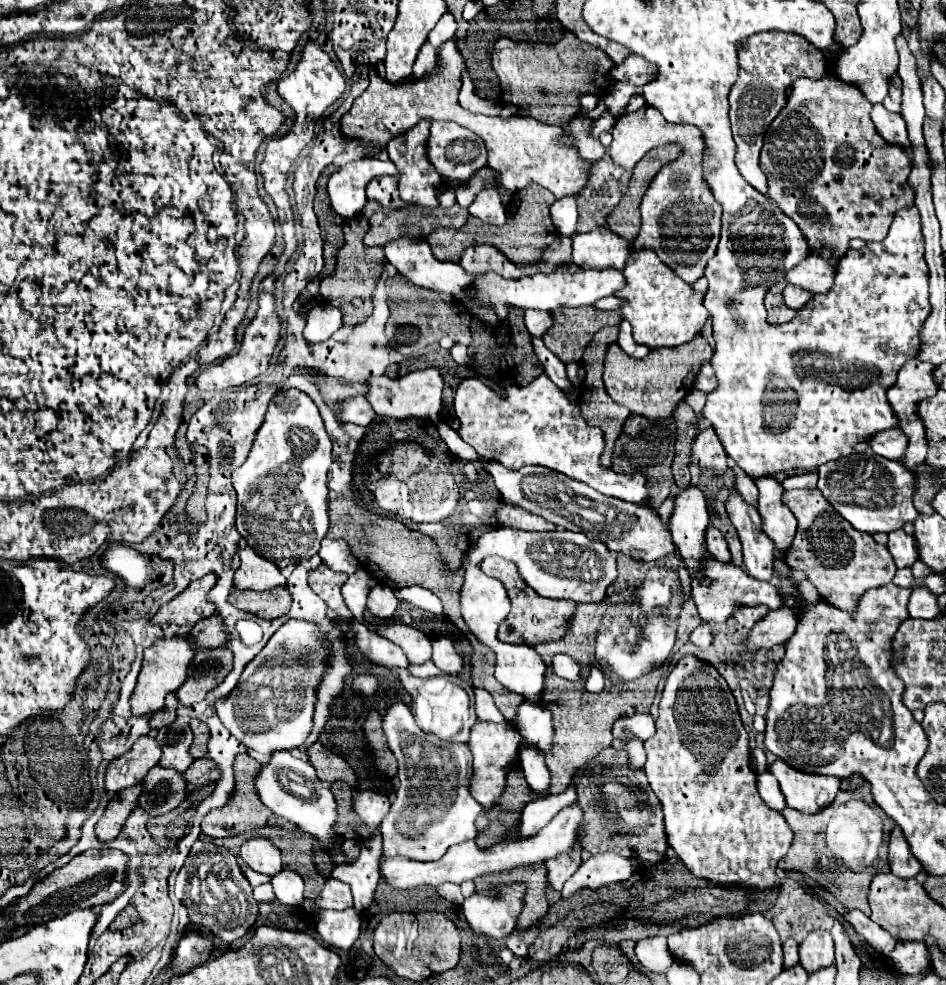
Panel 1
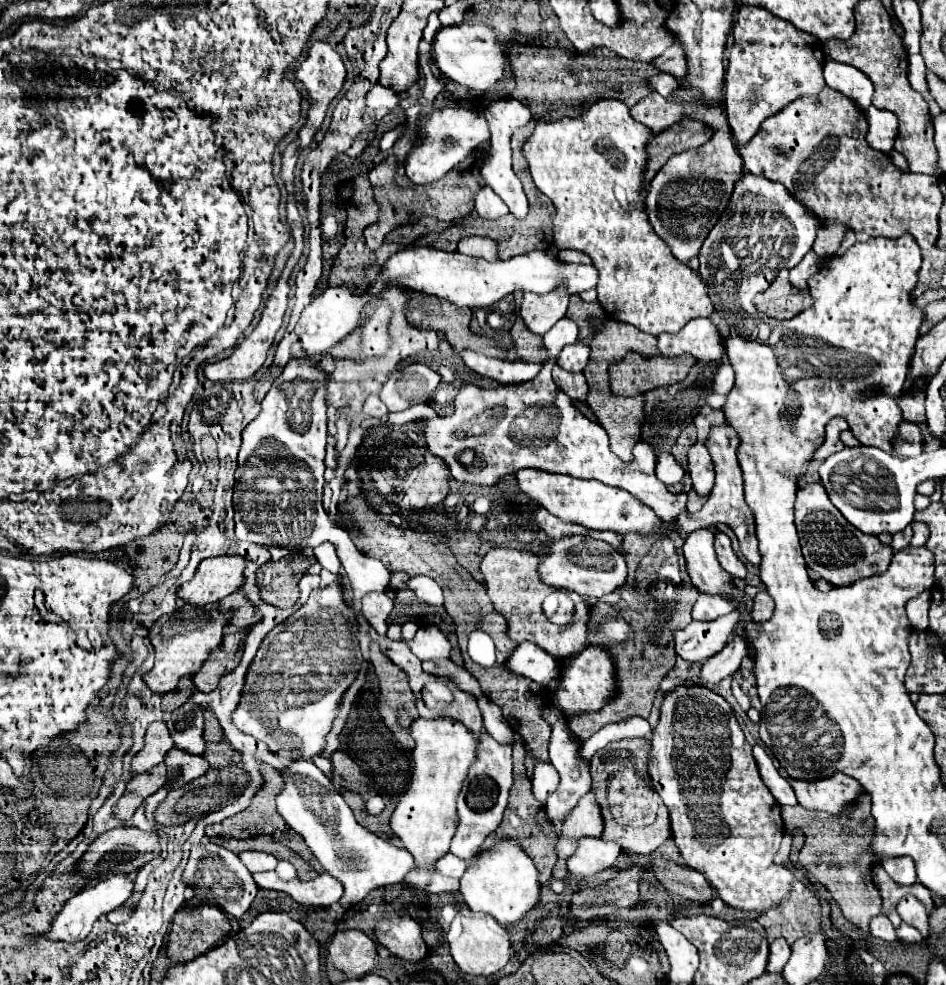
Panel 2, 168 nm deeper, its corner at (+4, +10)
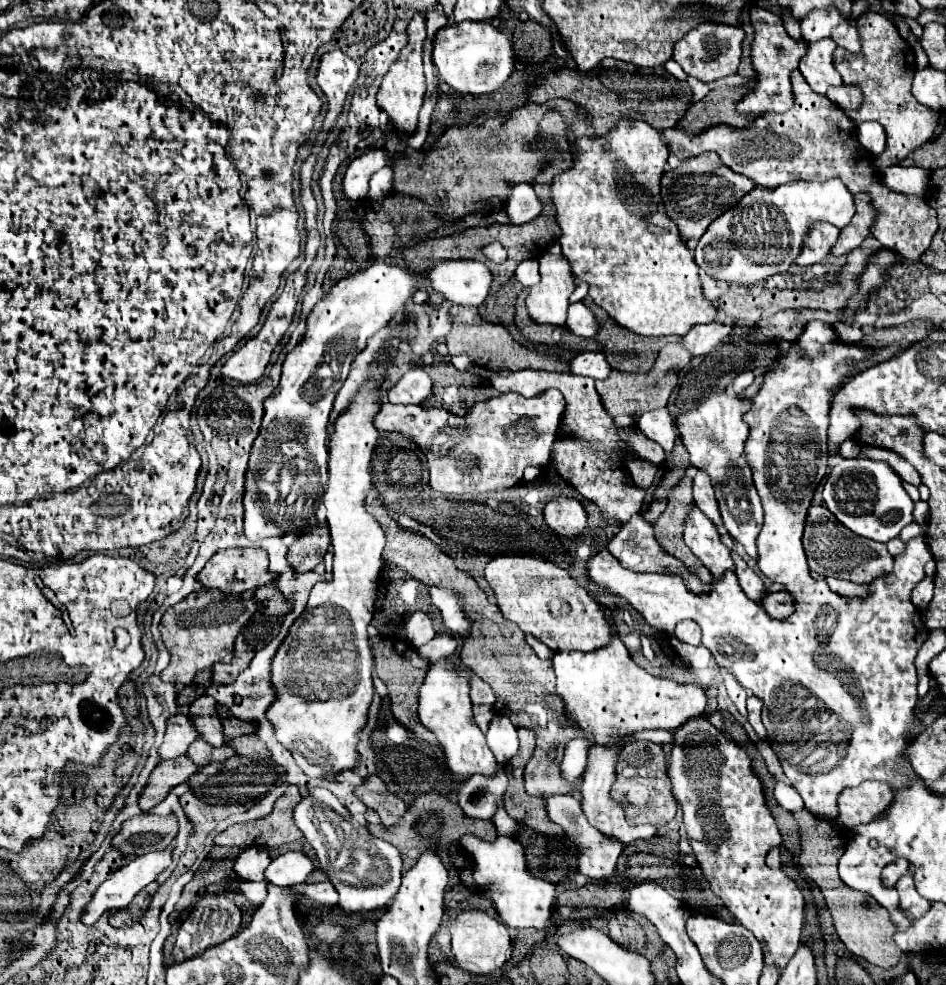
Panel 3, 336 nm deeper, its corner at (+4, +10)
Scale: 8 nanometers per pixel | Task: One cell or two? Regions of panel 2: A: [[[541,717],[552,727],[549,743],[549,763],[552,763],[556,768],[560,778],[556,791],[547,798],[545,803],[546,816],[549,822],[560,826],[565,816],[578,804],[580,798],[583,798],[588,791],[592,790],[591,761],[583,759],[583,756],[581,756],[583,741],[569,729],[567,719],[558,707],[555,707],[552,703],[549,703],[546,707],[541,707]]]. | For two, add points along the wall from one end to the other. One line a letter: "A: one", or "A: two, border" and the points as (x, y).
A: one

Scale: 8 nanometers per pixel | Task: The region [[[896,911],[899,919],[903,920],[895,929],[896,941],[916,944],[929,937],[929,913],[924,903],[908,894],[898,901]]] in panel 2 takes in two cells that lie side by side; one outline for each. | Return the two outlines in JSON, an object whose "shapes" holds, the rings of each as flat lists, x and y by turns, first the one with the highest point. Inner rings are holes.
{"shapes":[[[908,894,898,901,896,911,904,923,918,929,924,937,929,937,929,913,924,903]],[[902,921,898,929,895,929,895,938,895,940,899,942,906,942,906,944,916,944,917,942,922,942,924,936,918,929,909,926]]]}

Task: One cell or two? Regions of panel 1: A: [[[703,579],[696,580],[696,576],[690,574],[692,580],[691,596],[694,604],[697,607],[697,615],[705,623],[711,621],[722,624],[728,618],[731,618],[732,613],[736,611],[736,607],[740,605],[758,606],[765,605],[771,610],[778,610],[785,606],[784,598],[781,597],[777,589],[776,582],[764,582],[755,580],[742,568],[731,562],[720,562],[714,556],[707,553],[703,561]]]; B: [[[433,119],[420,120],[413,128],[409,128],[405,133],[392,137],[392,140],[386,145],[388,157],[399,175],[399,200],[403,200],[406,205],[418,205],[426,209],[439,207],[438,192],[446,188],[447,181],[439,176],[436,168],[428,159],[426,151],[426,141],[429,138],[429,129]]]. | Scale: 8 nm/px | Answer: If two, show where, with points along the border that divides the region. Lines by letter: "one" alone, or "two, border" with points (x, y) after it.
A: one
B: one

